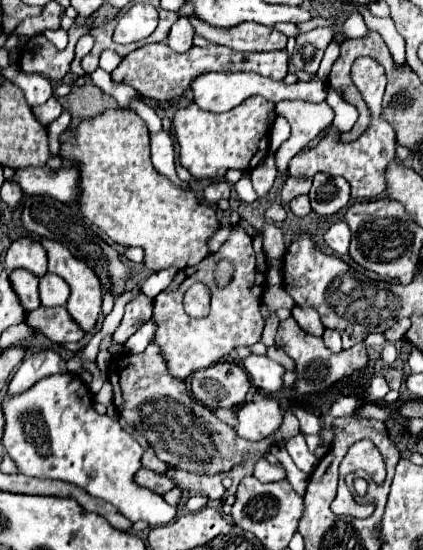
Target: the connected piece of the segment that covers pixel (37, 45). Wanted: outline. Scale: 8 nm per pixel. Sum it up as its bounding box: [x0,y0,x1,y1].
[19,25,83,81]

